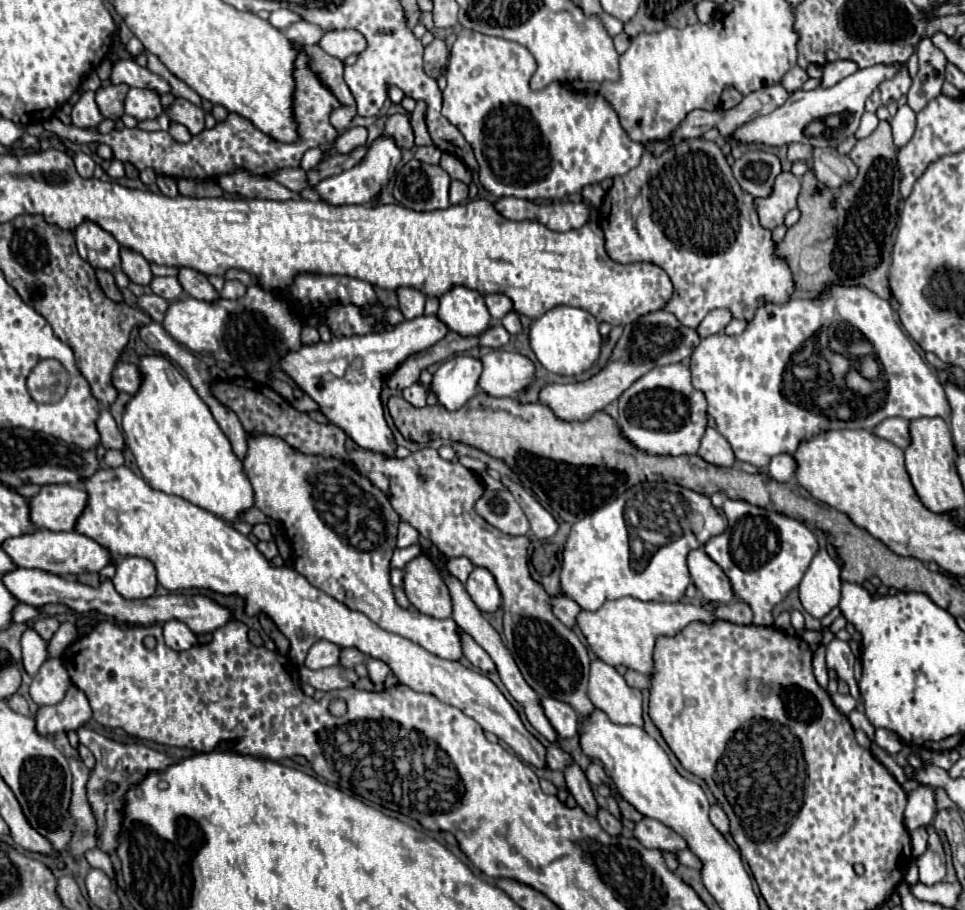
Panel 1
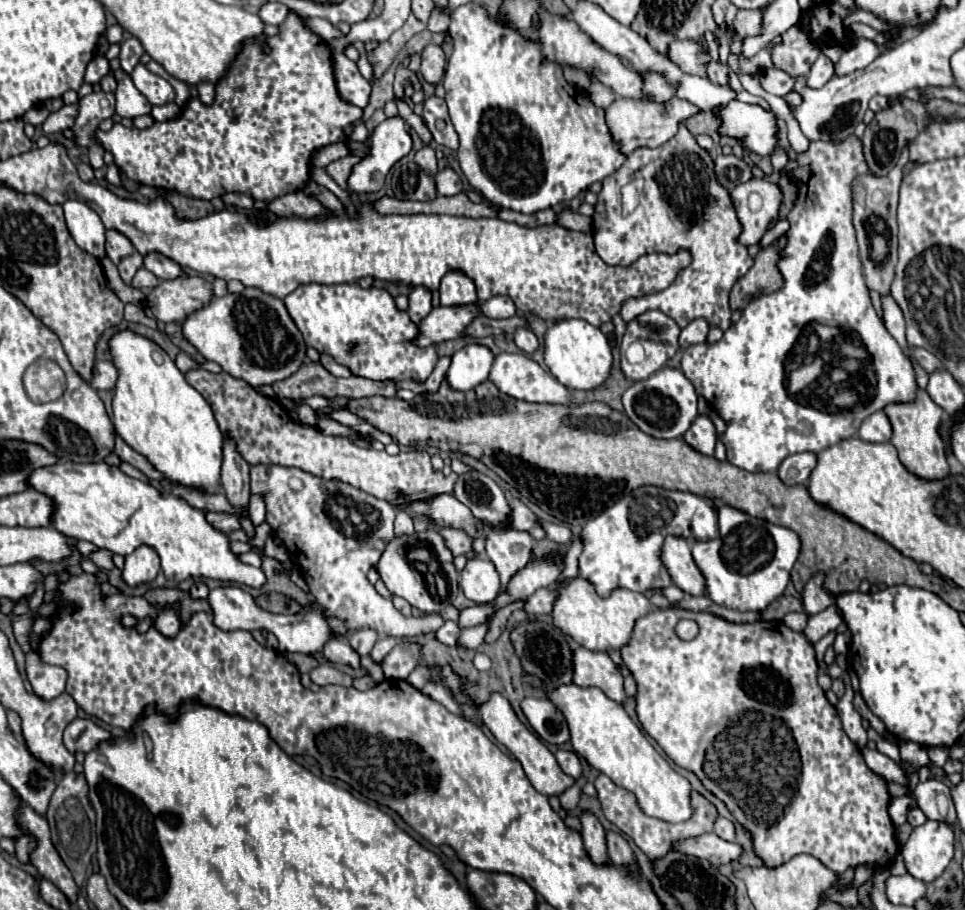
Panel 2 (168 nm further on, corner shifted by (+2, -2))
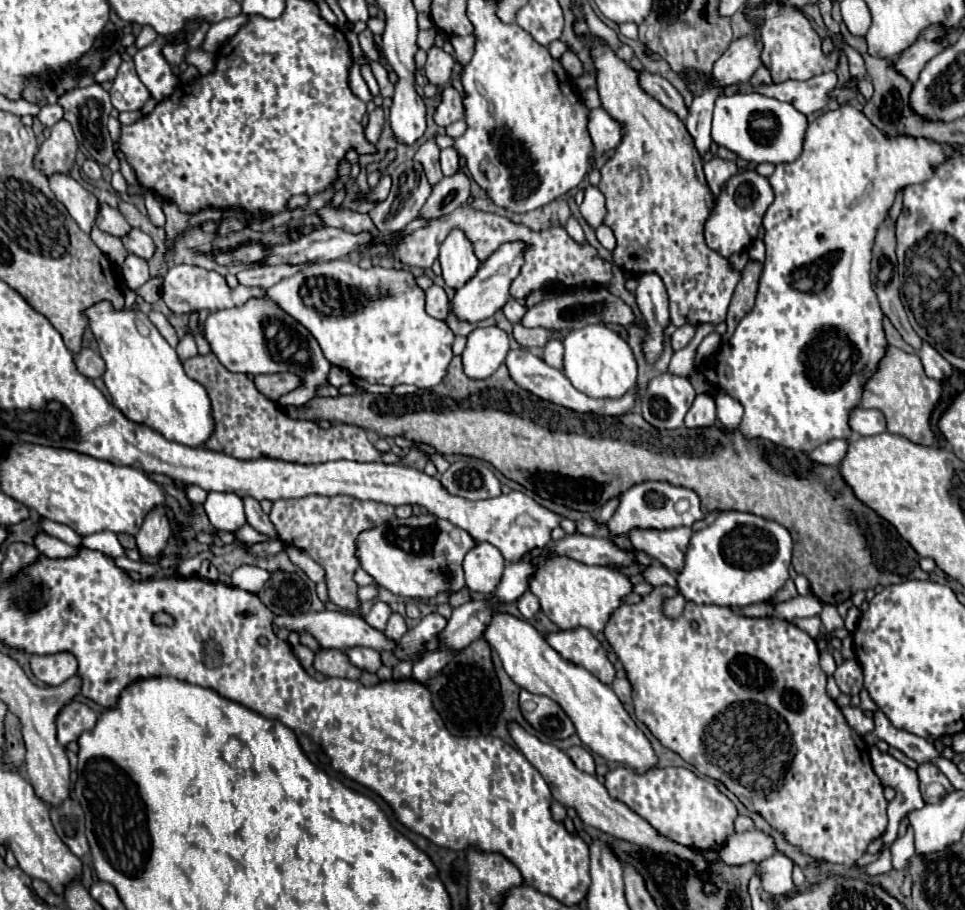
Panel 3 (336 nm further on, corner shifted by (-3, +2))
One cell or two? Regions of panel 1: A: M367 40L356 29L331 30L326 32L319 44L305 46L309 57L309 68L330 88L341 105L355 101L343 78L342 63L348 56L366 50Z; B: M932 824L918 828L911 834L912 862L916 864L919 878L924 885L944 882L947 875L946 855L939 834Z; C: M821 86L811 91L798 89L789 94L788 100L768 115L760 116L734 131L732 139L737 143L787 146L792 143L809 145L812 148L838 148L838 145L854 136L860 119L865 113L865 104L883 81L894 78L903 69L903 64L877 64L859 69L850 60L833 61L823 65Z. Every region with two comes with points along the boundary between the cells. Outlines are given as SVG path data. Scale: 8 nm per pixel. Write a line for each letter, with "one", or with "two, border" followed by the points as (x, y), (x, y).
A: two, border (319, 44), (325, 52), (336, 56), (342, 61)
B: two, border (926, 828), (926, 847), (919, 855), (913, 858)
C: two, border (858, 70), (844, 76), (830, 86), (821, 86)

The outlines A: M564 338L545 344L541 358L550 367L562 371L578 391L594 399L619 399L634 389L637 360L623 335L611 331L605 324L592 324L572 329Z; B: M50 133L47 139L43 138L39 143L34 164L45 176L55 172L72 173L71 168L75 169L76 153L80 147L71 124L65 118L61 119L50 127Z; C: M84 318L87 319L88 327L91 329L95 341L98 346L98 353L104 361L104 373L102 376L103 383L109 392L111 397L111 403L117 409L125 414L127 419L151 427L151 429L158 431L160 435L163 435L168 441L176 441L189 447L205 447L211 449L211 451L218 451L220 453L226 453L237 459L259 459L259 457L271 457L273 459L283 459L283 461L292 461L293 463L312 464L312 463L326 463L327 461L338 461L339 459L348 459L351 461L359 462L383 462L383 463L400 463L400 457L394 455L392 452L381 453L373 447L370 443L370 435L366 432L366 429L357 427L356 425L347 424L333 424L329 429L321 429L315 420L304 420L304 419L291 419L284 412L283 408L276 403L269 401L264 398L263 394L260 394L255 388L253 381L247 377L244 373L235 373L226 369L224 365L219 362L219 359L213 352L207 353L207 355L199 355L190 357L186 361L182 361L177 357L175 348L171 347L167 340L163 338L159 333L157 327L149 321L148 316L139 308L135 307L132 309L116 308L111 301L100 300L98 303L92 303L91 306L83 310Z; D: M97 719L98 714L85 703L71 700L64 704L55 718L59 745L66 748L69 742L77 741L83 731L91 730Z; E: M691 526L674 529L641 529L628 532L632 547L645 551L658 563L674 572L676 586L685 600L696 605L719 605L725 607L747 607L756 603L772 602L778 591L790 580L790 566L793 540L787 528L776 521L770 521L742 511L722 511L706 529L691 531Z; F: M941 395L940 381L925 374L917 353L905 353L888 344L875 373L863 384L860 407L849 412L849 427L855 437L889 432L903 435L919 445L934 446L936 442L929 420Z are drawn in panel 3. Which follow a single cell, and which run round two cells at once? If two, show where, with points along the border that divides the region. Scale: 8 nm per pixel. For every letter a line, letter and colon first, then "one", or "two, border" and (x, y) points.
A: two, border (562, 340), (563, 355), (562, 370)
B: one
C: two, border (182, 362), (184, 372), (204, 388), (210, 401), (213, 426), (204, 445)
D: one
E: two, border (693, 533), (683, 551), (682, 566), (674, 572)
F: two, border (860, 406), (876, 409), (884, 419), (886, 431)

